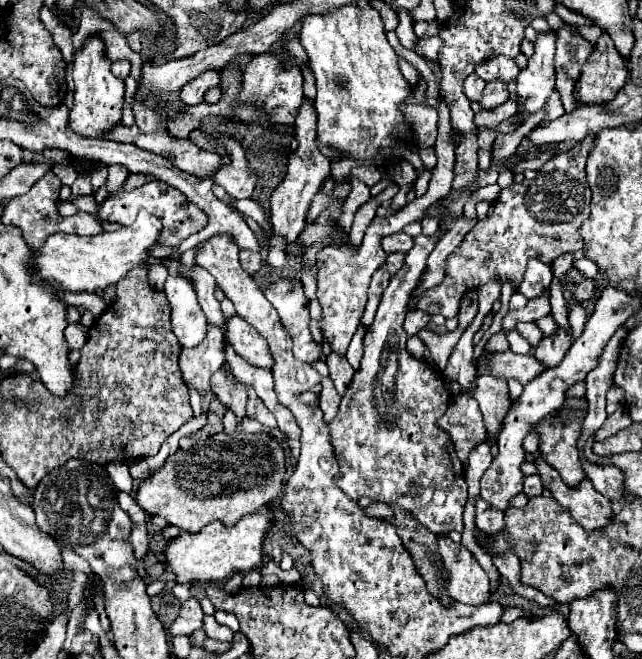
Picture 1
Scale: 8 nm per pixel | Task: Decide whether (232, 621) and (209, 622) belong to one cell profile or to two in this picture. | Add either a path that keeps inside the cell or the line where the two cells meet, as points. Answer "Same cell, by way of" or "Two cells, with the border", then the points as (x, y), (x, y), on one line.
Two cells, with the border (214, 616), (218, 624), (222, 624), (222, 626), (227, 626), (232, 632), (235, 633)

